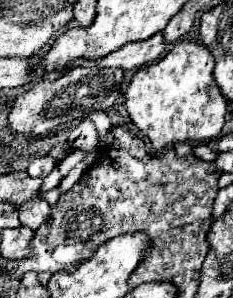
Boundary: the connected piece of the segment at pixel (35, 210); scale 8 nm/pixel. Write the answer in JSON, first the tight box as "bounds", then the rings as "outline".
{"bounds":[19,195,49,229],"outline":[[[39,195],[35,199],[29,199],[27,203],[19,205],[19,219],[29,229],[39,229],[41,223],[45,223],[49,217],[49,203],[41,199]]]}

